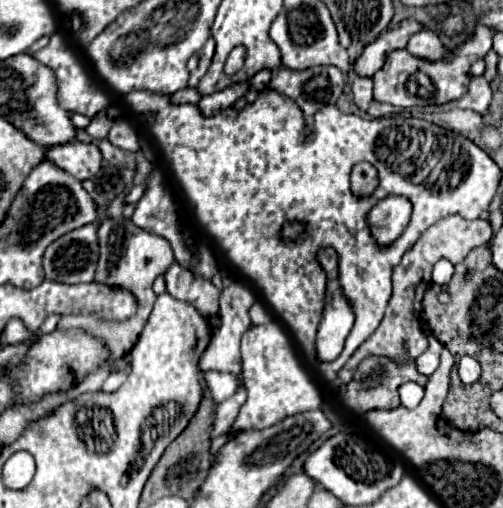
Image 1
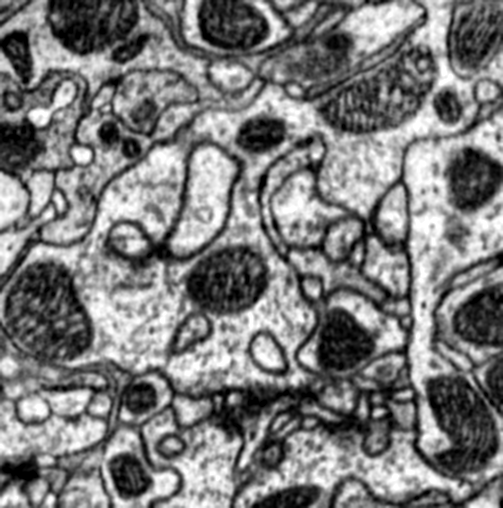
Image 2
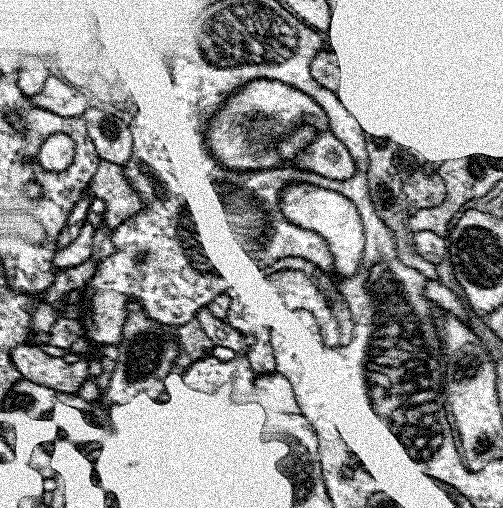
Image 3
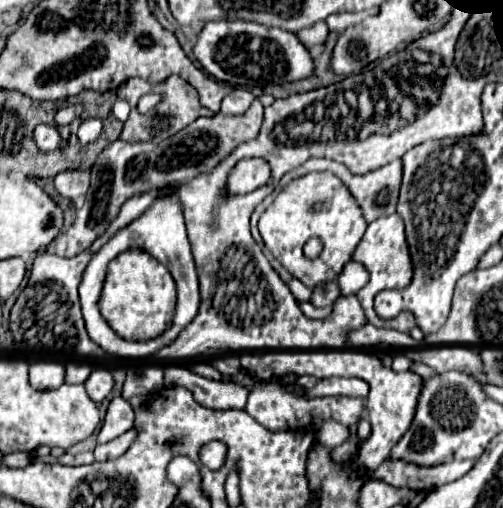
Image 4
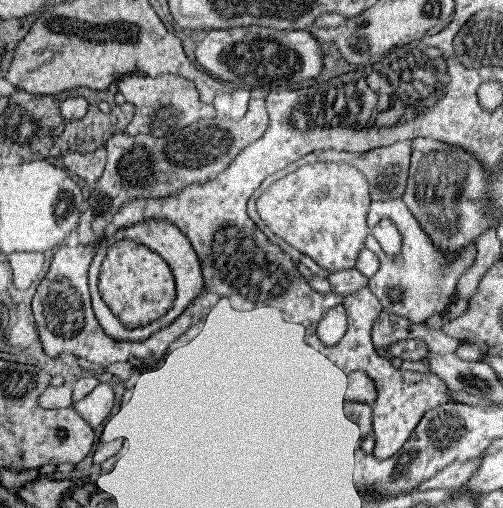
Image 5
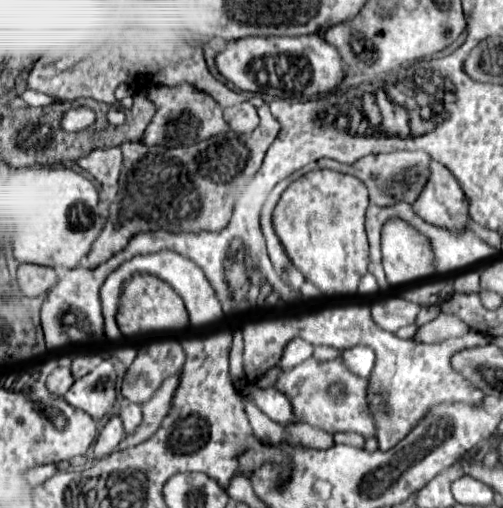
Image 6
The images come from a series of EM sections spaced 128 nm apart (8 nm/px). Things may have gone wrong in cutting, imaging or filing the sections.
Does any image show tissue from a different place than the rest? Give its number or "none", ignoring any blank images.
none

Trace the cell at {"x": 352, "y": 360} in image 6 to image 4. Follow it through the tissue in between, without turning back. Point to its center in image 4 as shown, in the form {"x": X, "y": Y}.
{"x": 330, "y": 387}

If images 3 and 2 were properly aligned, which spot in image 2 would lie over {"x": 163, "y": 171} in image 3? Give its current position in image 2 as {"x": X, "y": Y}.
{"x": 176, "y": 326}

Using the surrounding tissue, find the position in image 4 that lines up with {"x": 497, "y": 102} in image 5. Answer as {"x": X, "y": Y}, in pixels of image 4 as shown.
{"x": 500, "y": 107}

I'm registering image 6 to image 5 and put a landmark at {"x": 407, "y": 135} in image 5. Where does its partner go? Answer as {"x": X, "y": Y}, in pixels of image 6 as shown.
{"x": 410, "y": 148}

